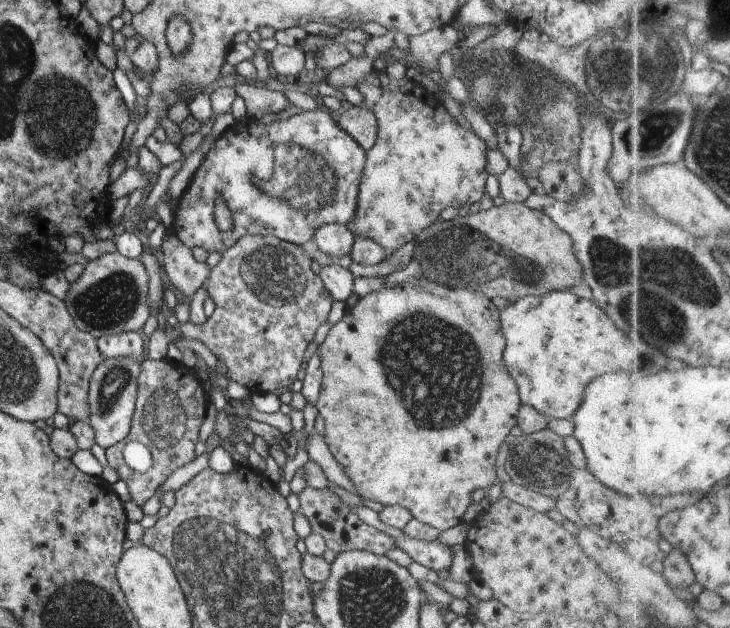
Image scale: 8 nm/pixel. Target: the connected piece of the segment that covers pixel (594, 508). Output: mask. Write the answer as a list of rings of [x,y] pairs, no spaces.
[[[574,468],[567,476],[570,476],[567,477],[569,487],[555,498],[555,509],[564,519],[574,523],[578,528],[592,528],[597,535],[610,541],[617,541],[618,538],[626,539],[630,535],[658,537],[656,523],[662,516],[677,508],[692,505],[707,496],[707,493],[696,493],[633,498],[621,502],[613,490],[602,485],[586,468]]]

